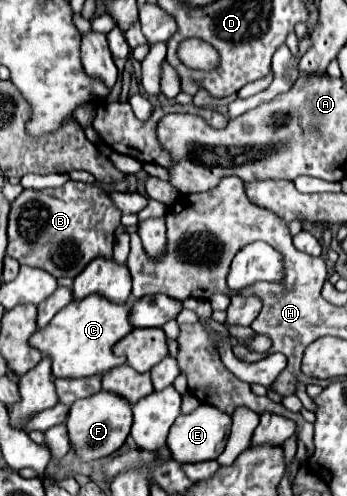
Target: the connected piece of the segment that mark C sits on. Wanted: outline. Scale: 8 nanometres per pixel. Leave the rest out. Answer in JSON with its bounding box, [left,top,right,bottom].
[29,296,133,378]

